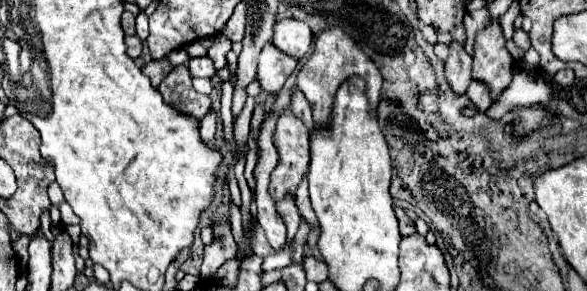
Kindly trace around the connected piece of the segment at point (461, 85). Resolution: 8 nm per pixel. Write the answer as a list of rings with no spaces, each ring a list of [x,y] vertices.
[[[459,42],[449,44],[449,58],[445,60],[445,78],[457,94],[465,94],[471,82],[471,56]]]

